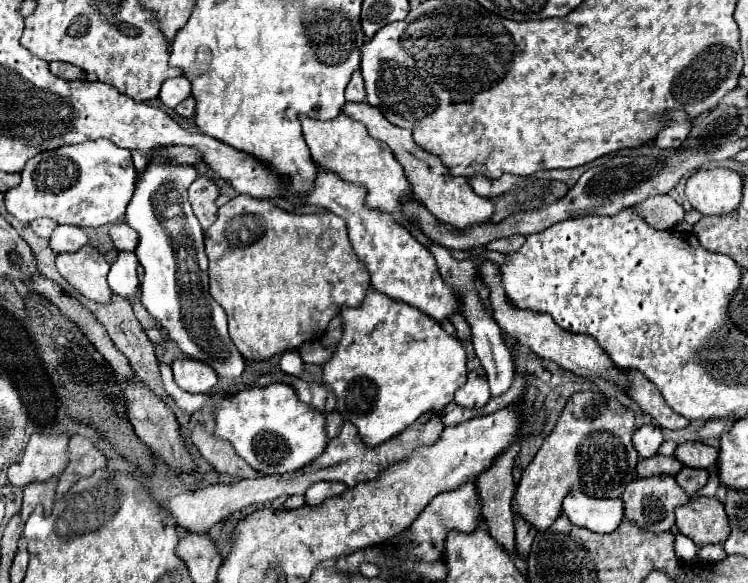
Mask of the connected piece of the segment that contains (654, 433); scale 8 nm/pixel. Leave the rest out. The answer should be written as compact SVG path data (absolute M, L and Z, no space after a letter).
M642 425L634 433L634 447L640 457L652 457L658 453L658 447L662 443L662 429L658 425Z

